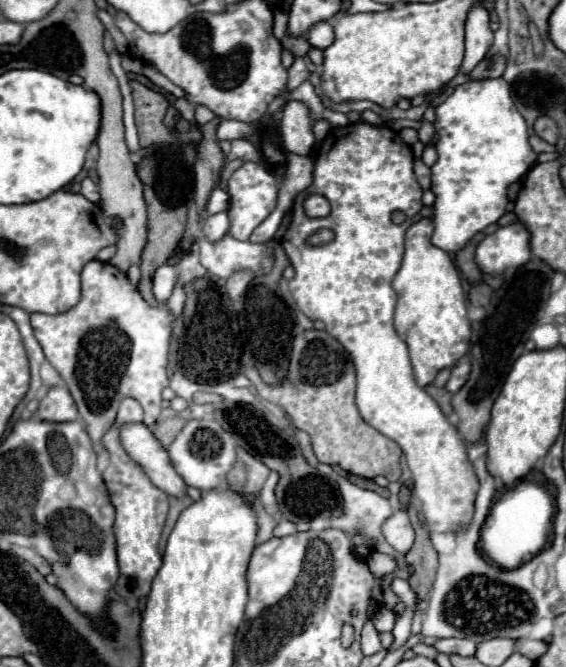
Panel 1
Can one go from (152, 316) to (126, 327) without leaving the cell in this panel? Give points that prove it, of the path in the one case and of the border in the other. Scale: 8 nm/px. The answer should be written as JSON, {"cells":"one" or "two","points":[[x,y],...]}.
{"cells":"one","points":[[139,323]]}

